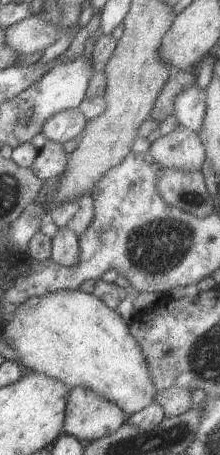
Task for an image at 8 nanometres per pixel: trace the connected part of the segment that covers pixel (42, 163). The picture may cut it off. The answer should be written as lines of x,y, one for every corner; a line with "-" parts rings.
47,139
44,146
39,150
33,168
44,182
66,172
70,154
65,151
62,143

